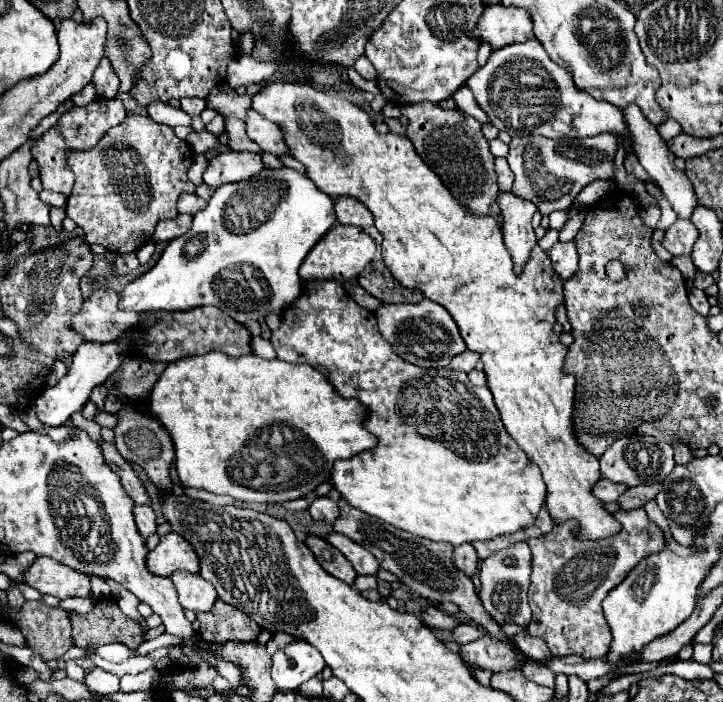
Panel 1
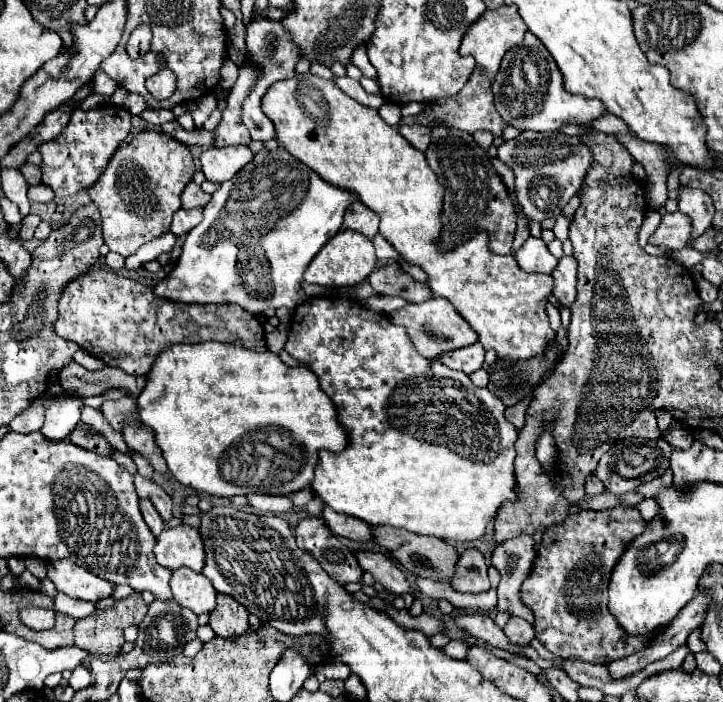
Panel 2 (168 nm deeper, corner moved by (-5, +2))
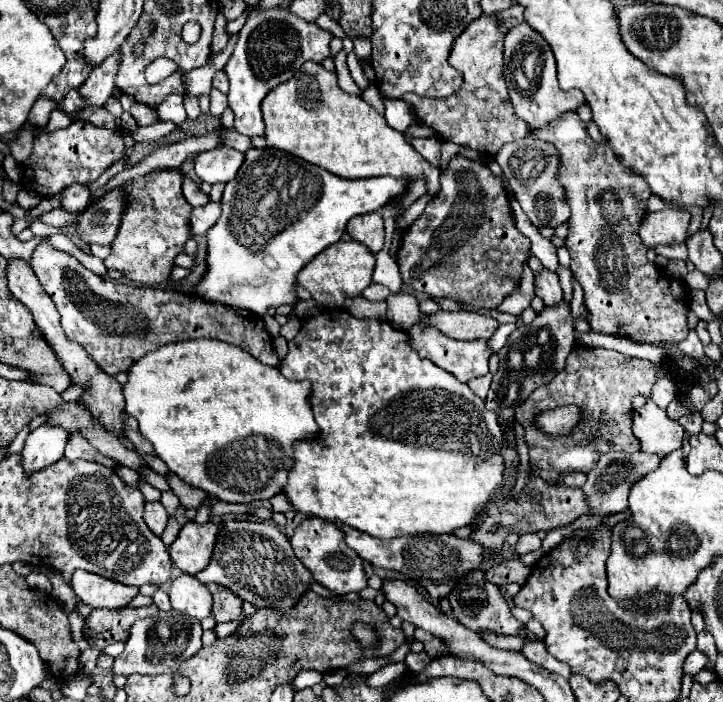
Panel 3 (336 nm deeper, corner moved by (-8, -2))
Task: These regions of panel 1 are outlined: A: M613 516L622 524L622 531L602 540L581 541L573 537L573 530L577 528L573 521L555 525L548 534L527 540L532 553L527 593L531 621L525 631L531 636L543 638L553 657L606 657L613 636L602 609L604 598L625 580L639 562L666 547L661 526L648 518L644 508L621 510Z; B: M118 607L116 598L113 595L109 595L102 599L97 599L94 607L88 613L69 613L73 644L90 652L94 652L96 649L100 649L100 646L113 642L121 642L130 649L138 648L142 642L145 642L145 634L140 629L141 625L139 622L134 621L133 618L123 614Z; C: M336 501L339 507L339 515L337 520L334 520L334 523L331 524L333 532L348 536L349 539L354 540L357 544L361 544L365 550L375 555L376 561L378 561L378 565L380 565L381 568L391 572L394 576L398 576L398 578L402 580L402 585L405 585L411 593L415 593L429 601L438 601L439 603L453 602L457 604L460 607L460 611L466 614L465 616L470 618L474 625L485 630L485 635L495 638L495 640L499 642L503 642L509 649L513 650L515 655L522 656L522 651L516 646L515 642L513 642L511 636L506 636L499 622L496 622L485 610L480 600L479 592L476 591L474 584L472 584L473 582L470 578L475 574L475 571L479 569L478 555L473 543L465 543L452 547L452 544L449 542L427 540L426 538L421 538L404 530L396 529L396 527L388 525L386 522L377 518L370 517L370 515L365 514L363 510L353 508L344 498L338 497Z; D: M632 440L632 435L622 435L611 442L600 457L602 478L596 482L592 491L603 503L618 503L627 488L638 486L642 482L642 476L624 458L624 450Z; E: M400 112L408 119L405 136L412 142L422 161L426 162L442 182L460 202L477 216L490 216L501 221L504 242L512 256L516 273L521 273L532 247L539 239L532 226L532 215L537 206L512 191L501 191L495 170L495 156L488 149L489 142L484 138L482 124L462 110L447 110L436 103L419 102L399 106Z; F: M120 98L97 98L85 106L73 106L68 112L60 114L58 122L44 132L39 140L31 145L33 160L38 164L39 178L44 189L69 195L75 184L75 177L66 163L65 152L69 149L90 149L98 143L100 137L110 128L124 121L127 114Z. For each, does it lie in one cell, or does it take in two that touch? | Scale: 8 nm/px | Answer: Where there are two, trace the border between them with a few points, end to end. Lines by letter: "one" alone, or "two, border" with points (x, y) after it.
A: one
B: one
C: two, border (454, 547), (451, 555), (453, 564), (470, 577)
D: two, border (602, 478), (606, 477), (612, 481), (625, 483), (629, 486)
E: two, border (499, 189), (495, 202), (501, 220)
F: one

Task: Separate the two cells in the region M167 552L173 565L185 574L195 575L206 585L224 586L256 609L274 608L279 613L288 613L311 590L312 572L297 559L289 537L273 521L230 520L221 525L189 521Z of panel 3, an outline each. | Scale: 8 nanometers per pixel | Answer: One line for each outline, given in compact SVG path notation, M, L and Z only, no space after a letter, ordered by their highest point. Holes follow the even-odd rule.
M230 520L221 524L208 566L195 575L203 584L214 583L230 589L254 608L274 608L288 613L301 596L309 592L312 572L297 559L289 537L273 521Z
M187 522L180 529L176 540L167 547L173 565L185 574L196 575L204 570L211 560L220 527L221 525L212 522L207 524Z

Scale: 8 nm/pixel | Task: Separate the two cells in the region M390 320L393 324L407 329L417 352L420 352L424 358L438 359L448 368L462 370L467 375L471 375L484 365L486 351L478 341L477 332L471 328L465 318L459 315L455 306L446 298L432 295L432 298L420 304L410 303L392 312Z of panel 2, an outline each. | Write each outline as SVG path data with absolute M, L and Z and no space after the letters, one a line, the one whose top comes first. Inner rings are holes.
M432 295L432 298L420 304L410 303L408 306L392 312L390 320L393 324L405 327L413 341L417 352L429 360L438 359L440 354L452 352L478 341L478 334L465 318L459 315L455 306L446 298Z
M477 341L455 351L440 354L438 360L448 368L462 370L464 374L471 375L484 365L485 352L483 345Z

